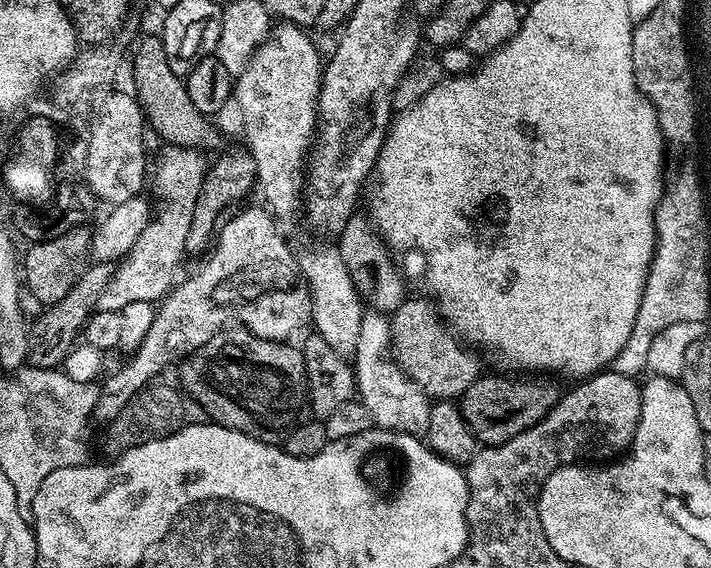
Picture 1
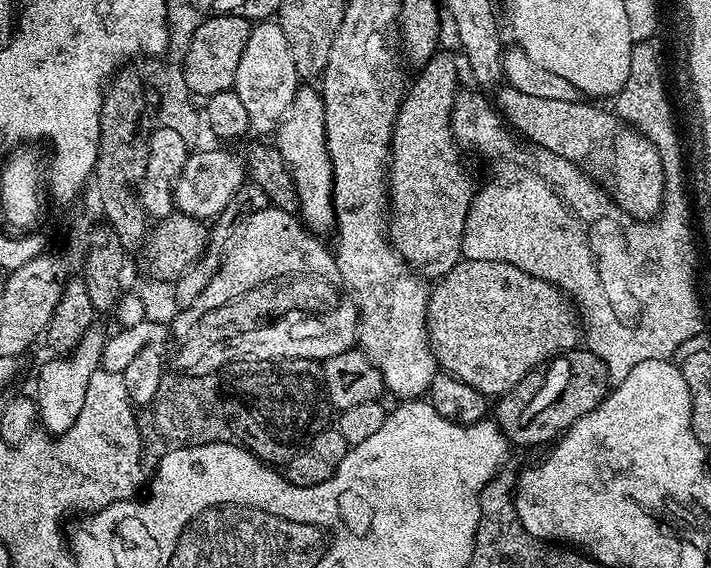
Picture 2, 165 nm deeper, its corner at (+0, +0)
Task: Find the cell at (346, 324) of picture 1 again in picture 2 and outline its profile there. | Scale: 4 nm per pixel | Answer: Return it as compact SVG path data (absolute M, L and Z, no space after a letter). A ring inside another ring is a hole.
M297 87L288 113L274 133L274 146L282 154L290 178L294 178L298 216L312 234L331 233L336 226L332 205L332 163L326 150L324 100L315 87Z

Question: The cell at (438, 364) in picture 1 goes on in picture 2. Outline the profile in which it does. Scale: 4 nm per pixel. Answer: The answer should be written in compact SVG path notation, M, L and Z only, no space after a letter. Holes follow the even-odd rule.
M461 258L444 277L435 281L434 287L428 294L428 345L431 346L432 352L436 356L437 365L443 371L449 372L454 378L462 378L462 382L466 382L468 386L474 386L474 390L478 390L483 396L489 398L503 396L505 392L518 386L518 382L522 382L526 377L533 375L541 366L547 364L553 356L577 347L581 340L582 328L578 323L577 313L574 311L569 297L550 282L536 278L533 274L528 274L516 266L507 265L506 262L470 261Z

